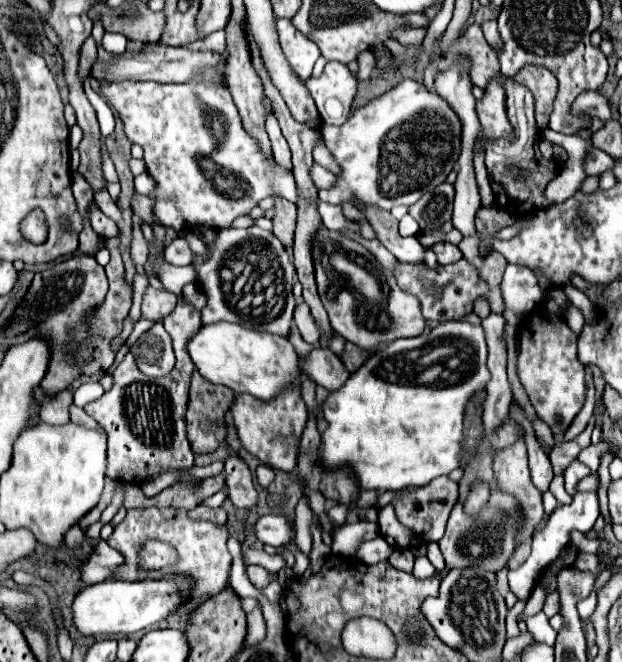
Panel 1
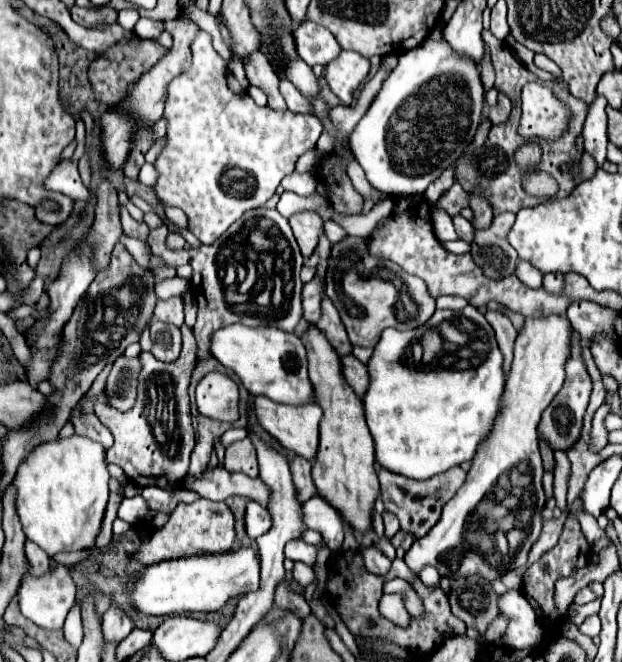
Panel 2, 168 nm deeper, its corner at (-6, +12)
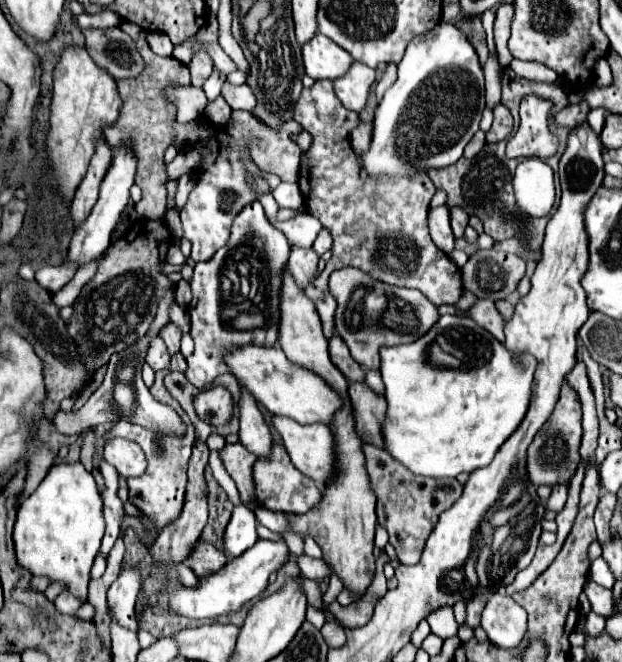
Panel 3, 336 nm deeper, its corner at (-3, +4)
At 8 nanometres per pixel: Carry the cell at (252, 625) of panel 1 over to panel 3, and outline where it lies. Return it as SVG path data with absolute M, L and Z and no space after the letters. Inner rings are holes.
M257 540L257 544L249 550L245 550L237 558L229 558L227 564L213 574L199 576L197 586L185 586L177 584L169 592L169 610L177 612L179 616L195 618L195 620L207 620L207 618L218 618L238 611L243 604L251 598L259 596L267 588L269 576L277 570L277 566L283 566L285 560L289 560L289 550L285 542L271 542L271 540Z

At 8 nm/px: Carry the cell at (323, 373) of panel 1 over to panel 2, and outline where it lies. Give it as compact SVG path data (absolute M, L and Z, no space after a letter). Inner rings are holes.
M348 354L348 356L342 356L342 372L344 372L346 382L358 394L358 398L364 398L364 394L366 394L364 390L368 390L368 384L370 384L368 368L358 358Z

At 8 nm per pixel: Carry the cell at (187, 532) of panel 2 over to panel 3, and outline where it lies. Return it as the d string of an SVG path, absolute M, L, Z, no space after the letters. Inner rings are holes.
M197 540L193 550L189 552L185 566L189 566L195 574L217 572L221 564L227 562L227 556L209 540Z

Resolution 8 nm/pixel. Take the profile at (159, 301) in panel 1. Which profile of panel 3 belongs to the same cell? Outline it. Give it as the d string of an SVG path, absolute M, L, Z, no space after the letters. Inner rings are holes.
M169 322L165 328L161 328L161 334L159 334L163 340L165 340L165 344L167 344L167 348L169 348L169 352L171 354L175 354L177 350L179 350L179 340L181 340L181 328L177 326L177 324L173 324L173 322Z

